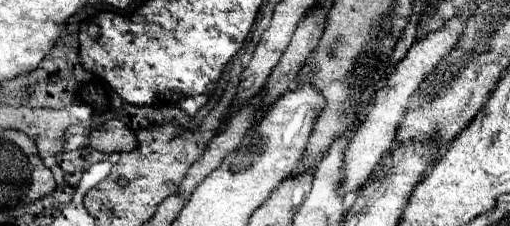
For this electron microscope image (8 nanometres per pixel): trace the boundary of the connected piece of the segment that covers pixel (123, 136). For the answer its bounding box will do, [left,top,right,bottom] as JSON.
[90,119,138,153]

